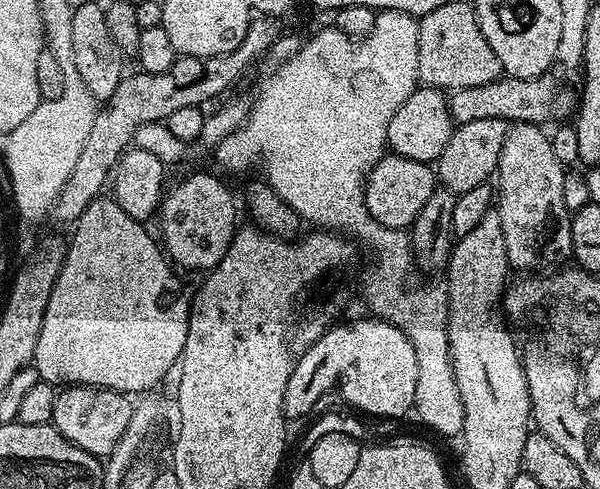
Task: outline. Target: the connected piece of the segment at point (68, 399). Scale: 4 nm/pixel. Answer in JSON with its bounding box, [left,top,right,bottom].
[51,385,134,460]

